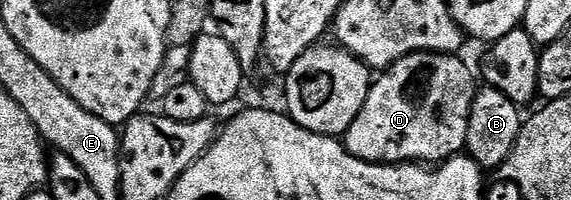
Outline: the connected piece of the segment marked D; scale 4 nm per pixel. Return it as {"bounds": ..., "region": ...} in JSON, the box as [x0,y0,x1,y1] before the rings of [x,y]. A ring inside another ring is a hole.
{"bounds":[343,51,479,165],"region":[[[414,51],[376,76],[367,101],[343,136],[345,148],[368,163],[440,165],[465,151],[467,121],[479,90],[475,71],[456,54]]]}

